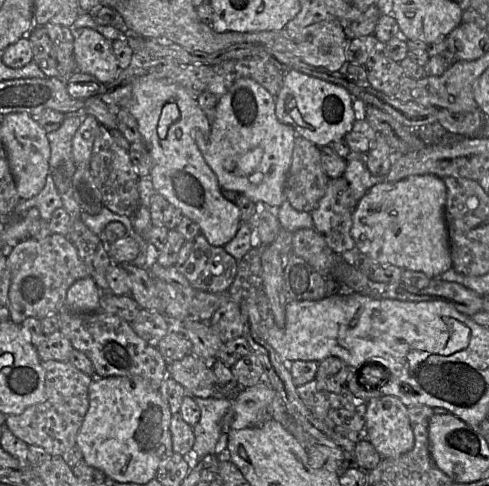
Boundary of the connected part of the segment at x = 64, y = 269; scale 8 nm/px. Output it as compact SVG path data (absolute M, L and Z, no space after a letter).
M54 234L43 238L28 238L6 251L10 270L9 319L20 325L26 318L39 320L58 315L65 308L66 294L70 286L79 279L90 276L85 263L67 236Z

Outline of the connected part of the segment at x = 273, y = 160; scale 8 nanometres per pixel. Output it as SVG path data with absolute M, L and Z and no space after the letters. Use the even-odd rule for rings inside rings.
M249 78L236 80L230 89L218 98L215 116L210 124L205 160L217 176L219 186L234 190L251 198L257 204L277 209L285 198L284 189L292 161L296 132L290 125L281 123L275 114L275 97L264 87Z

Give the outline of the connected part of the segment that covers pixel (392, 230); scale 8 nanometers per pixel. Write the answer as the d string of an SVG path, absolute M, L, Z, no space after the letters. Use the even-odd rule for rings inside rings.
M431 174L375 184L358 200L353 211L351 236L356 250L381 264L440 278L452 267L444 217L446 196L443 179Z

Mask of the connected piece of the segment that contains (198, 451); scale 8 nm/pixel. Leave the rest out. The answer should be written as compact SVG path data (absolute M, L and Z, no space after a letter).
M196 398L200 408L200 420L193 427L194 445L189 454L189 466L193 468L206 455L215 454L217 443L223 434L223 419L231 409L230 398Z

